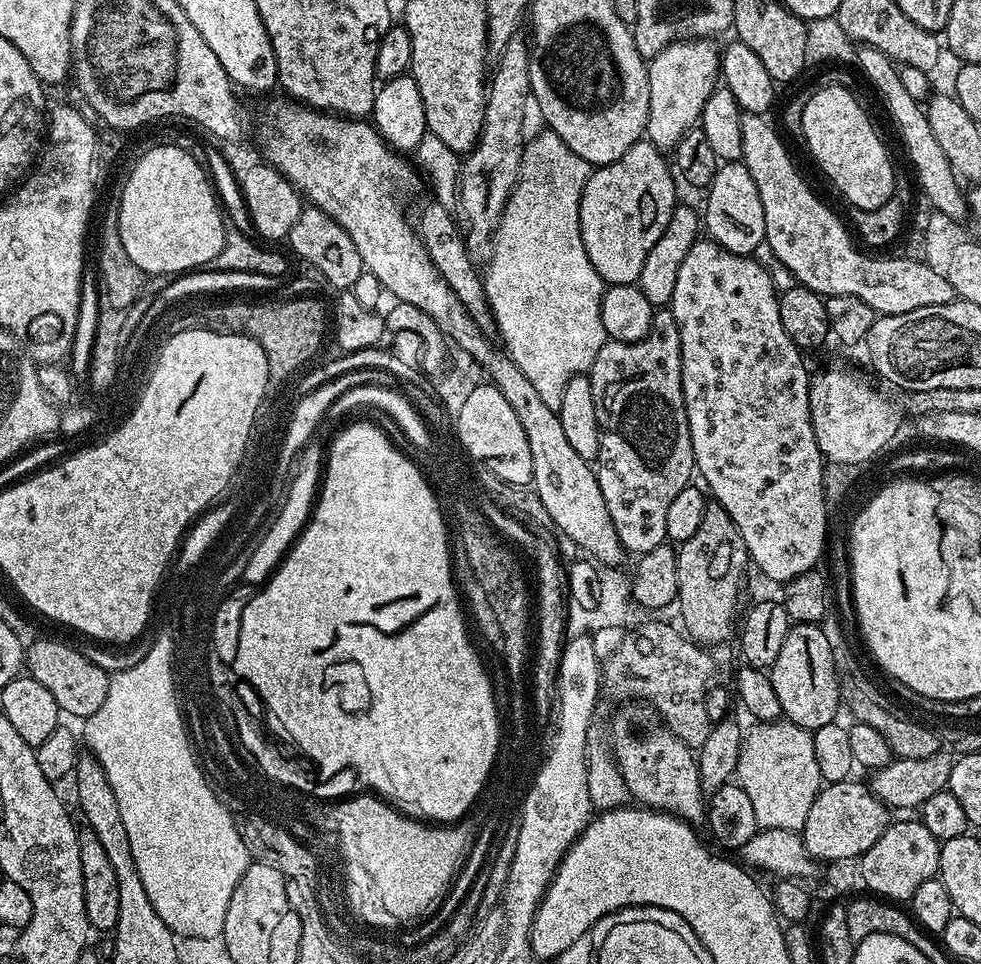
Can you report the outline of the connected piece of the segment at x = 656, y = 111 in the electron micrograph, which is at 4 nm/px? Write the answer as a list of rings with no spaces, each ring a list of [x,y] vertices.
[[[688,38],[685,44],[670,42],[656,56],[647,61],[650,82],[650,110],[648,111],[647,140],[661,150],[675,149],[691,128],[701,123],[700,116],[707,99],[718,87],[720,52],[708,38]]]

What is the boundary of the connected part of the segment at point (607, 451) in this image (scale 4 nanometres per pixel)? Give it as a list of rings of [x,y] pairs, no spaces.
[[[660,310],[652,317],[652,329],[638,342],[623,344],[617,340],[609,340],[598,350],[598,358],[594,358],[590,369],[592,377],[592,389],[596,395],[596,413],[600,419],[600,453],[594,461],[594,471],[598,478],[598,486],[602,490],[602,498],[606,498],[606,510],[610,510],[610,518],[617,531],[621,546],[629,553],[643,554],[654,550],[658,545],[666,540],[666,510],[670,510],[670,502],[674,502],[675,496],[689,487],[691,476],[694,476],[696,459],[694,450],[690,442],[690,426],[686,422],[686,406],[684,405],[684,395],[682,394],[682,358],[680,354],[680,335],[678,326],[674,322],[671,311]]]

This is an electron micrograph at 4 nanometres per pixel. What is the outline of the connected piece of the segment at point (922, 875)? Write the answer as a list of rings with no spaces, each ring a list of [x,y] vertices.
[[[919,819],[889,823],[882,838],[878,838],[878,842],[874,842],[874,846],[870,846],[858,860],[860,876],[869,888],[867,891],[889,902],[911,901],[914,890],[939,873],[940,845],[941,841],[936,840]]]

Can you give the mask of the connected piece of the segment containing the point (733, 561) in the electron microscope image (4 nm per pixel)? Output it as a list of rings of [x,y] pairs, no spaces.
[[[706,504],[698,530],[694,530],[694,535],[679,545],[676,561],[676,600],[680,604],[679,623],[683,631],[701,646],[722,643],[731,632],[733,635],[738,620],[736,607],[740,604],[740,587],[744,584],[744,571],[750,568],[750,561],[742,534],[738,534],[738,526],[734,526],[730,514],[726,514],[721,504]]]

